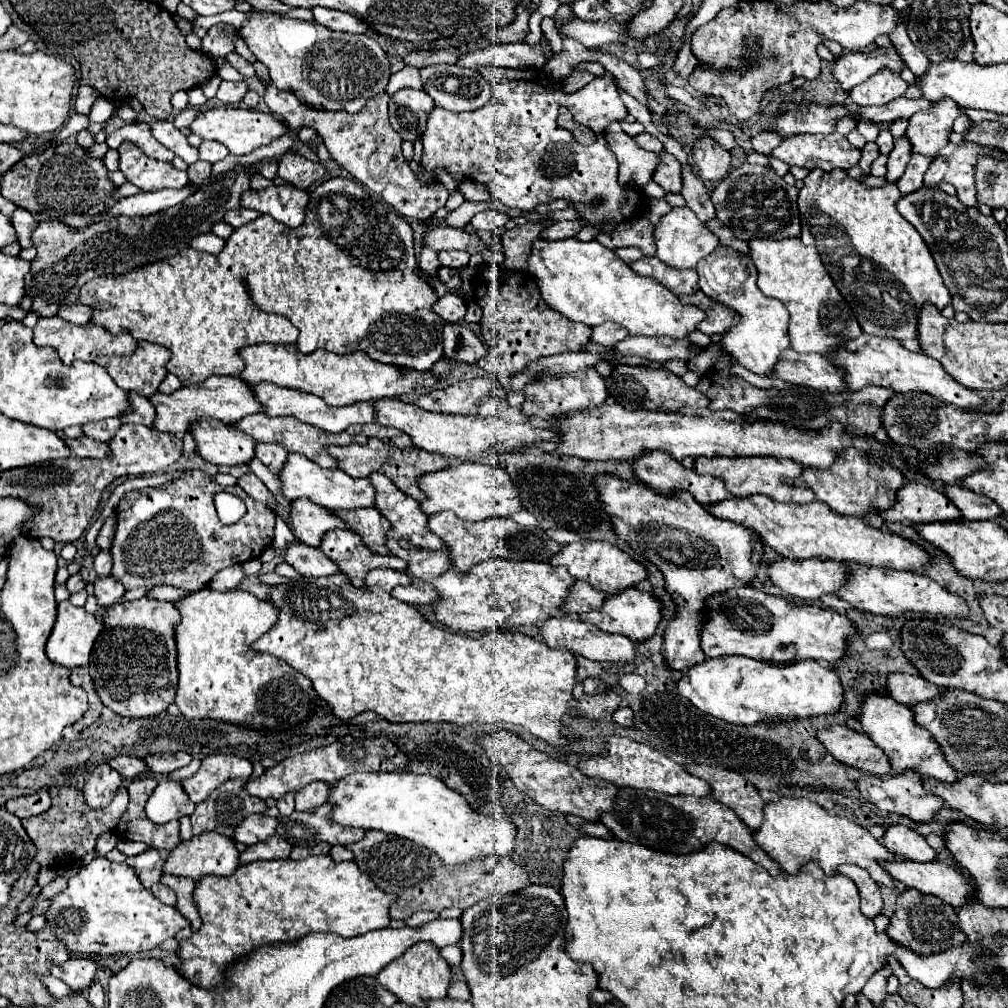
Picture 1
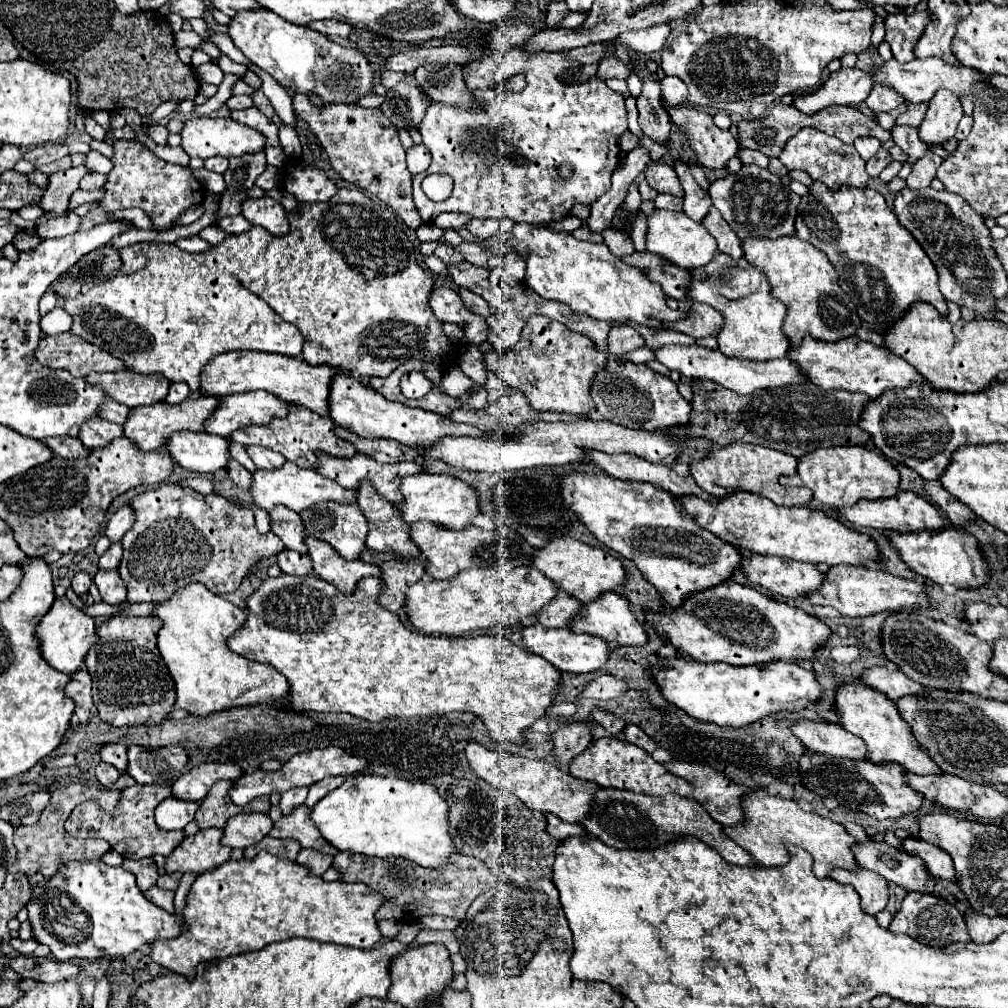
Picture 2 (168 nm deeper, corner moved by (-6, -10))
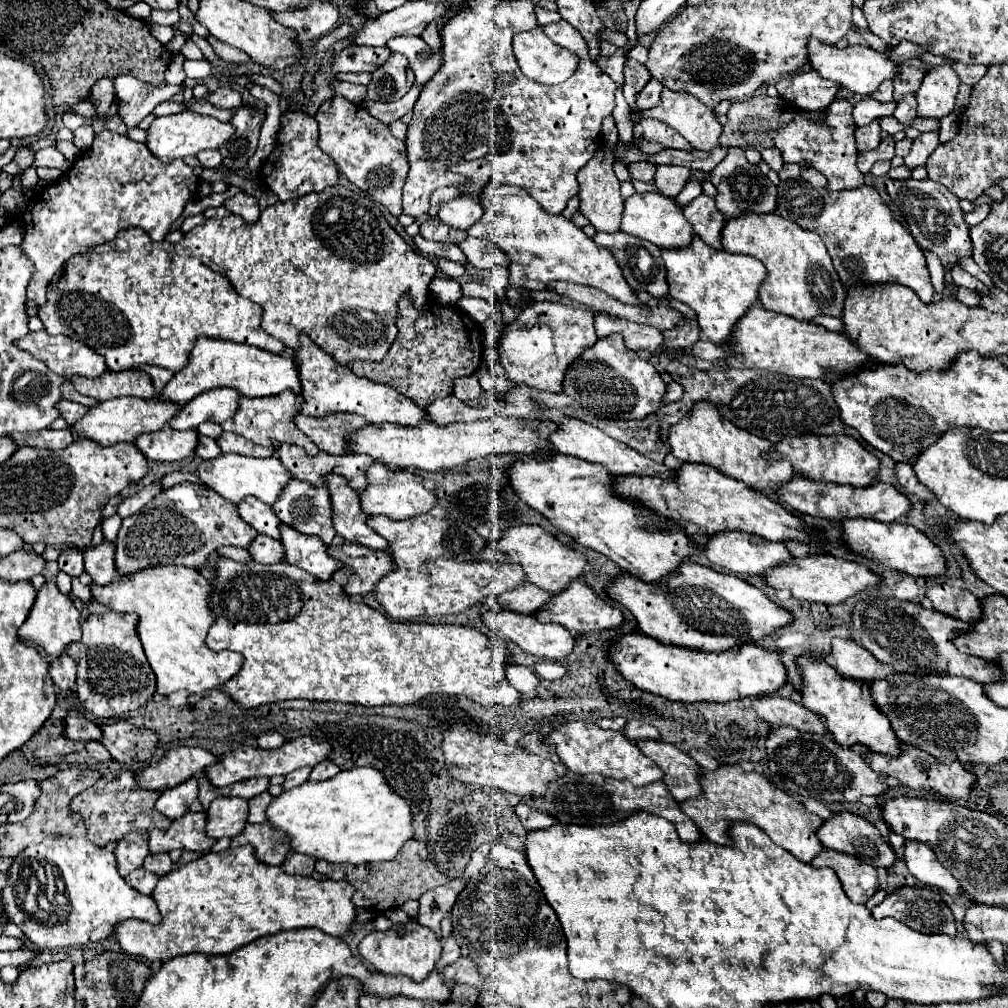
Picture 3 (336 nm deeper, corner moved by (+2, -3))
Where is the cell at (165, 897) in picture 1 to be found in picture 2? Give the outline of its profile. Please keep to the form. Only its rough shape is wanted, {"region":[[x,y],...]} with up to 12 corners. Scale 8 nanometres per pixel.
{"region":[[160,887],[144,893],[158,907],[174,913],[174,893]]}

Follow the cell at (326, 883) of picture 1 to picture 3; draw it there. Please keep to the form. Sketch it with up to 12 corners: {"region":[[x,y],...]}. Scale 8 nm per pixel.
{"region":[[248,846],[158,878],[160,924],[128,954],[230,954],[290,928],[342,936],[354,888],[264,866]]}

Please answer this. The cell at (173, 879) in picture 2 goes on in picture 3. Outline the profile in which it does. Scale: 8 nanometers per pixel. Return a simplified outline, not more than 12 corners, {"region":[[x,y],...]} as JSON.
{"region":[[168,852],[148,854],[144,868],[162,876],[174,868]]}

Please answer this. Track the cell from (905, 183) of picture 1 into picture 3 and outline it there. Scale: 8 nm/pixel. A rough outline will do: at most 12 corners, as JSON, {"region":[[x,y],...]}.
{"region":[[924,132],[904,158],[908,168],[924,166],[936,150],[938,132]]}

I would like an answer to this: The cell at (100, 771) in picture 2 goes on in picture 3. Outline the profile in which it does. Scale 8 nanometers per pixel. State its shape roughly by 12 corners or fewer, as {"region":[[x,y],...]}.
{"region":[[88,742],[86,750],[100,762],[110,760],[100,742]]}

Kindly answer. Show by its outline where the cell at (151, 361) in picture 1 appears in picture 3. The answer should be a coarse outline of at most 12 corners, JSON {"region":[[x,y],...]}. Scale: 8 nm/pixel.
{"region":[[104,372],[72,378],[72,386],[94,400],[156,396],[144,372]]}

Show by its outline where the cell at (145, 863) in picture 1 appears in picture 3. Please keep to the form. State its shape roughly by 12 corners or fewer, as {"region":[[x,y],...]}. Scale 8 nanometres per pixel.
{"region":[[136,830],[118,840],[118,874],[128,876],[148,856],[148,834]]}

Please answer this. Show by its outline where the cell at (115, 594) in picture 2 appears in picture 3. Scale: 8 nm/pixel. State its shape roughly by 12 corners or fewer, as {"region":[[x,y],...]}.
{"region":[[102,540],[84,550],[84,566],[94,584],[116,578],[114,544]]}

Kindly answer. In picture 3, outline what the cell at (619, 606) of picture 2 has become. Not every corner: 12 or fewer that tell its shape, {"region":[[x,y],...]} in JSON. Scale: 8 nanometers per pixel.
{"region":[[582,580],[534,614],[572,636],[618,628],[624,616]]}

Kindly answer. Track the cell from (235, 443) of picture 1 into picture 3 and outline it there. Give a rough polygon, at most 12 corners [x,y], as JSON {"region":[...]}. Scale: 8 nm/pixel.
{"region":[[162,428],[134,446],[148,460],[182,460],[194,454],[196,430]]}

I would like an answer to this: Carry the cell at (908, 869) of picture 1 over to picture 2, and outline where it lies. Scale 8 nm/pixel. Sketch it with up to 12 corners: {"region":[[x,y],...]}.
{"region":[[858,843],[862,869],[906,891],[928,893],[920,857],[886,843]]}

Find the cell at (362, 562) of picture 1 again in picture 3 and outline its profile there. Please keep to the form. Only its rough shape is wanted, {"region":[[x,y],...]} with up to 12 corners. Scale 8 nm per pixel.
{"region":[[280,524],[284,560],[318,580],[340,562],[326,544]]}

